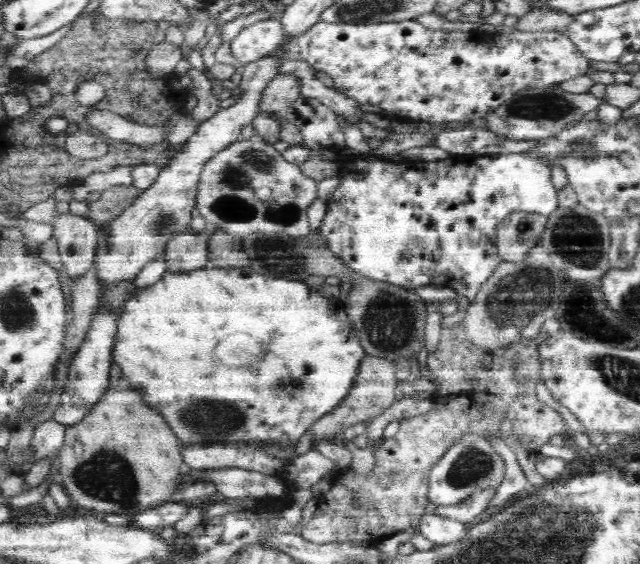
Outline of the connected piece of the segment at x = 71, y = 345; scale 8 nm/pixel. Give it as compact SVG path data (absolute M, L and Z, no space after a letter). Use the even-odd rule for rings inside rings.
M90 270L83 278L80 278L71 287L73 302L73 319L69 321L69 330L65 341L65 354L74 355L80 347L90 325L90 317L94 311L94 305L98 303L98 278L94 278L94 272Z

